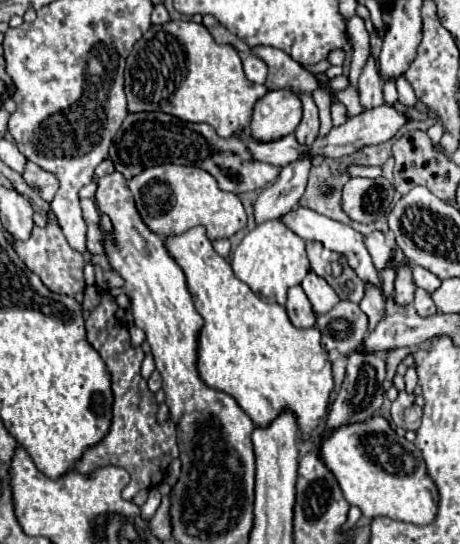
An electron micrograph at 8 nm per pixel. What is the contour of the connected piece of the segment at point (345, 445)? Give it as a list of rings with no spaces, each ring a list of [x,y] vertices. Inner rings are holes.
[[[384,417],[370,423],[340,427],[320,439],[322,459],[336,475],[340,489],[350,505],[356,505],[364,517],[390,517],[414,525],[430,525],[438,513],[438,489],[426,473],[420,449],[398,437]]]

